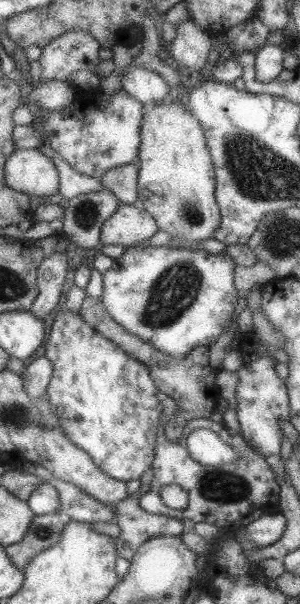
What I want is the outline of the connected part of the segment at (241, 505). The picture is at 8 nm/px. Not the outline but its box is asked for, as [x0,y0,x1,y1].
[139,392,280,528]

